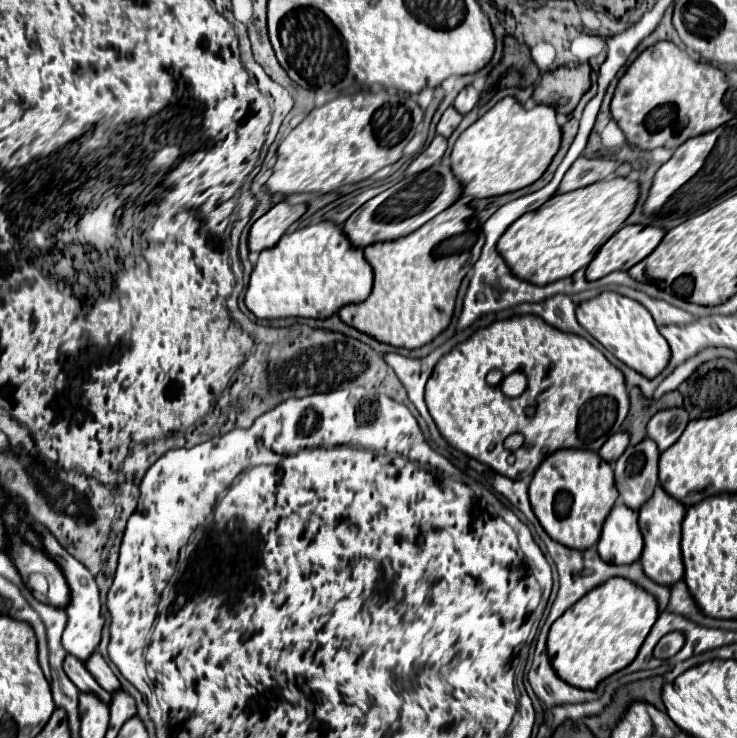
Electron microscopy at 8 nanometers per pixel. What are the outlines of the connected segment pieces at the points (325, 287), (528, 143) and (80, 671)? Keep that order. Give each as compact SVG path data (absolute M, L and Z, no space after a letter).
M323 220L285 234L273 248L259 254L245 304L257 318L329 318L341 306L363 302L373 288L373 272L363 250L355 248L343 228Z
M505 96L457 138L451 152L451 170L463 184L463 196L499 196L533 184L547 170L559 146L561 128L553 108L537 104L525 110L517 98Z
M67 654L63 668L65 668L67 676L71 678L71 682L73 682L81 692L91 692L91 694L99 696L105 704L111 704L111 694L99 686L99 682L91 676L91 672L87 672L87 668L85 668L79 660L75 660L75 656Z

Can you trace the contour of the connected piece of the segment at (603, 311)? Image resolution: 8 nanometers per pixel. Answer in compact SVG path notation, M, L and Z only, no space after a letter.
M603 292L591 300L585 300L577 308L579 324L599 340L613 356L625 362L629 368L641 372L647 378L655 378L665 366L671 356L667 348L667 340L663 340L661 332L649 310L633 298L627 298L617 292Z

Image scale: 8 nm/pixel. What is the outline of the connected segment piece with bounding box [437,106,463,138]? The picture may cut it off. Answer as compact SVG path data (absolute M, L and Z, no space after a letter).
M449 106L449 108L443 112L443 116L441 116L439 124L437 124L437 134L449 138L451 132L453 132L453 130L457 128L457 124L461 122L461 118L463 118L463 116L461 116L459 112L455 112L455 106Z

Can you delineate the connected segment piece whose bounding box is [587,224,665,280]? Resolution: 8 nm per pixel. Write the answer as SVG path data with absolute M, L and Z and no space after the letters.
M623 226L603 244L593 262L587 266L587 280L599 280L613 270L633 268L657 248L663 236L665 230L657 226Z

